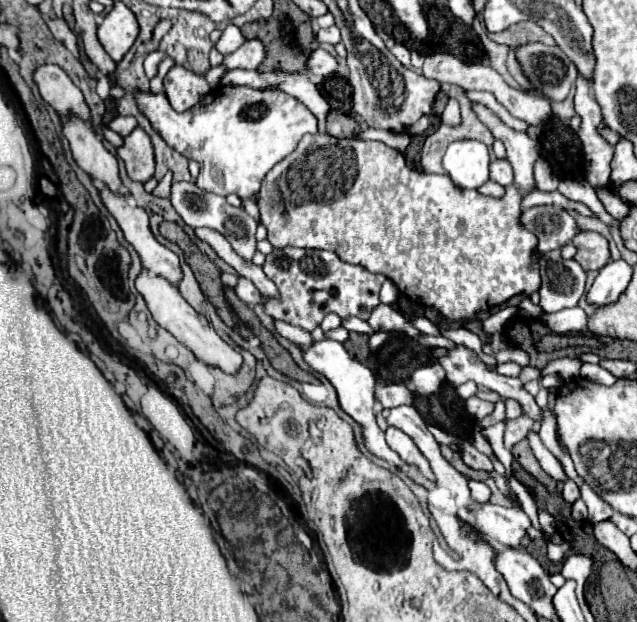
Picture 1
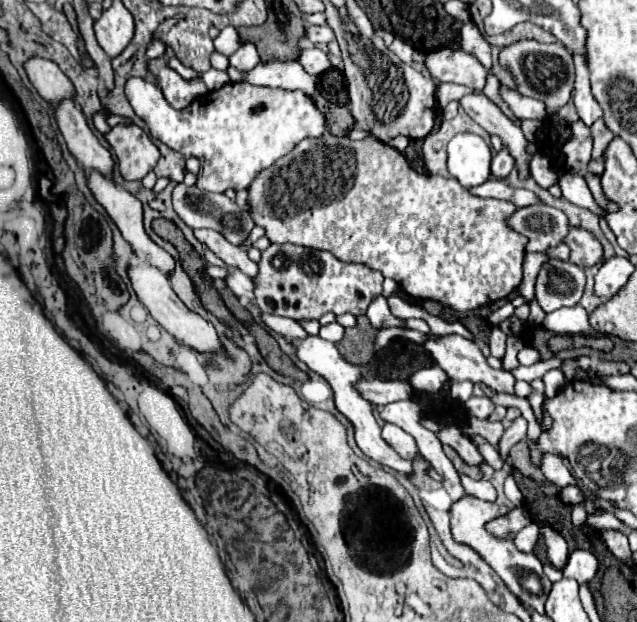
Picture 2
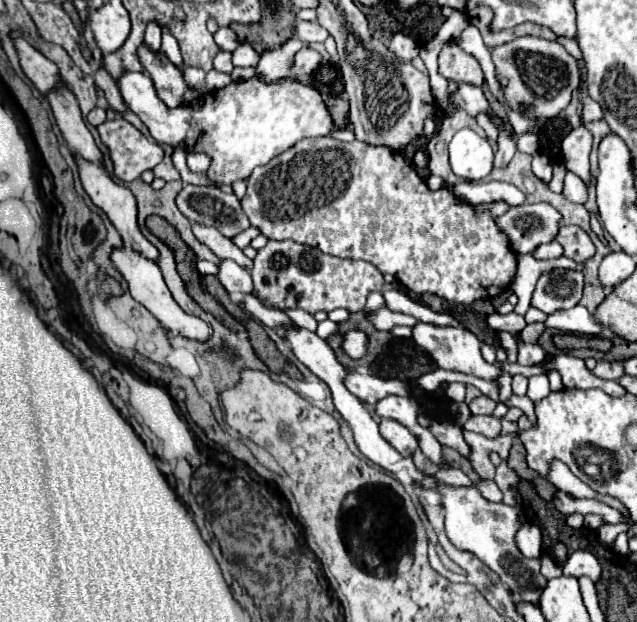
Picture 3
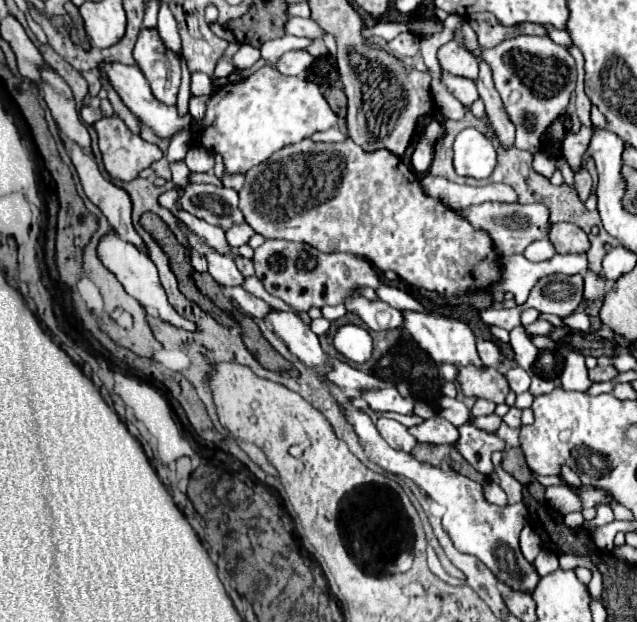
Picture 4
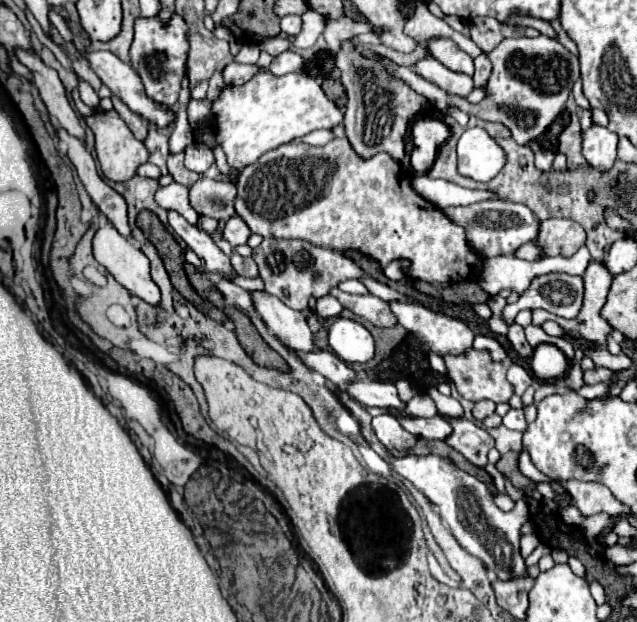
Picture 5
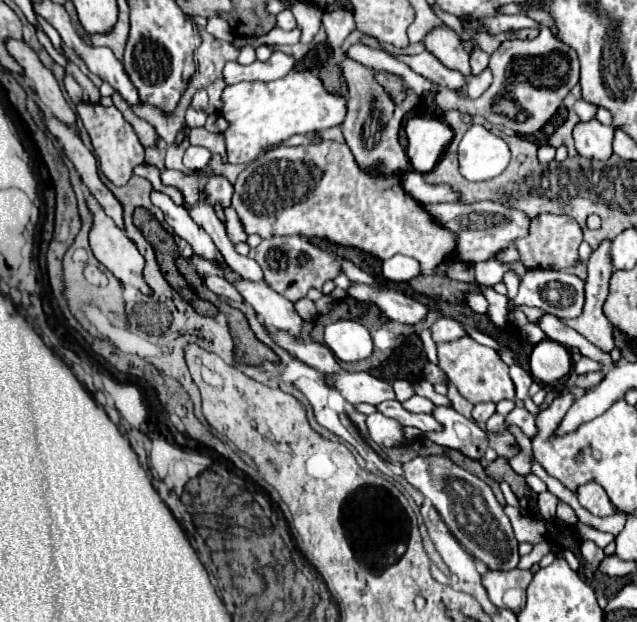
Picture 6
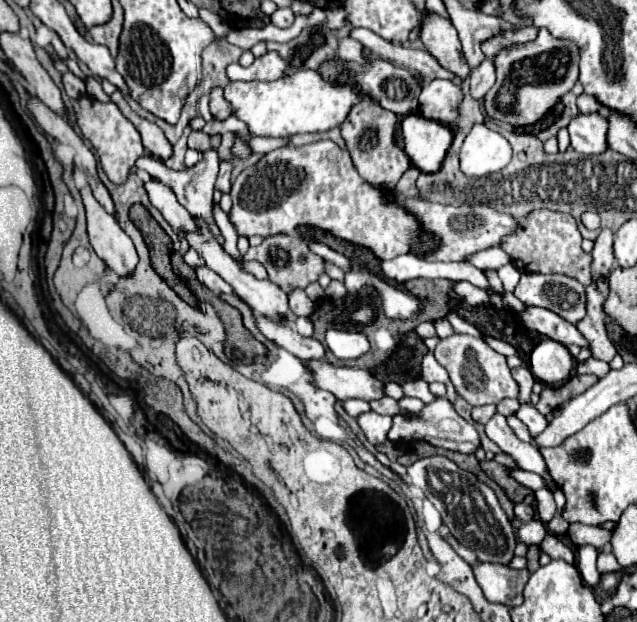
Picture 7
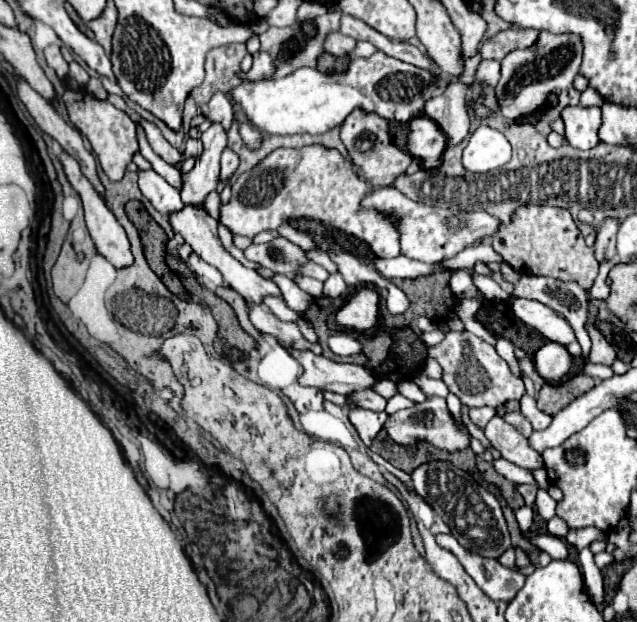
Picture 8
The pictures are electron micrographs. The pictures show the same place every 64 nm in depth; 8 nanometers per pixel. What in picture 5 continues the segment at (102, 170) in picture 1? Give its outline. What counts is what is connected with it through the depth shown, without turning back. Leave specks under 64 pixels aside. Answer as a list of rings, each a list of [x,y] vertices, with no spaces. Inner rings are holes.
[[[14,50],[16,58],[26,64],[32,74],[34,74],[34,86],[38,88],[50,116],[54,118],[54,122],[64,128],[70,136],[76,136],[78,140],[84,140],[86,132],[80,124],[80,116],[76,114],[76,110],[72,108],[68,96],[66,96],[66,88],[62,84],[62,80],[58,78],[58,72],[48,68],[36,54],[26,52],[26,50]]]

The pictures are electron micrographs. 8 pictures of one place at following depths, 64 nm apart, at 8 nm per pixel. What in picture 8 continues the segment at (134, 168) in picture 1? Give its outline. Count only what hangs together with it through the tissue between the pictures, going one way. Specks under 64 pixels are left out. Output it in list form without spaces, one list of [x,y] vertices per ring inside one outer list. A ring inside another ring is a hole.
[[[66,90],[64,102],[70,114],[72,124],[86,136],[92,144],[92,152],[96,160],[100,162],[104,174],[110,180],[122,180],[126,166],[132,162],[132,156],[138,152],[138,138],[136,138],[136,124],[118,108],[114,108],[110,102],[102,102],[94,98],[88,90]]]

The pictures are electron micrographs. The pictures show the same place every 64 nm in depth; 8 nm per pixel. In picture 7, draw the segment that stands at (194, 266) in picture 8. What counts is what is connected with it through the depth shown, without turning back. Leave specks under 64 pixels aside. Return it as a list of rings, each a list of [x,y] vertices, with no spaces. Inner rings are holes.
[[[196,268],[196,274],[198,274],[198,280],[208,288],[208,290],[212,290],[216,296],[220,296],[220,294],[234,294],[234,290],[232,290],[232,286],[230,284],[226,284],[214,270],[210,270],[210,268]]]

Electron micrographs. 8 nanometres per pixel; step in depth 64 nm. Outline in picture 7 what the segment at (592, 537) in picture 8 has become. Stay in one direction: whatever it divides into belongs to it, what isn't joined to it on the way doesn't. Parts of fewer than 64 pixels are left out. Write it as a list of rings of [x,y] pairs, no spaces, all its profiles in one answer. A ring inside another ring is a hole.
[[[574,522],[574,524],[570,524],[568,536],[570,536],[570,540],[572,540],[576,546],[592,544],[592,546],[596,546],[596,548],[602,548],[606,542],[610,542],[612,532],[602,530],[602,528],[598,528],[598,526],[586,526],[586,524]]]

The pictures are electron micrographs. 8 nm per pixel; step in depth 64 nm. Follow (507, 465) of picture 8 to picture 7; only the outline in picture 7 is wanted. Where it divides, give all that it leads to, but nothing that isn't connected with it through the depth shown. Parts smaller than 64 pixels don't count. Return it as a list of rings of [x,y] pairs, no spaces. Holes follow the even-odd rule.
[[[510,470],[510,474],[522,484],[522,486],[526,486],[526,488],[530,488],[530,490],[540,490],[542,486],[544,486],[544,480],[538,476],[538,474],[534,474],[534,472],[526,472],[526,470]]]

